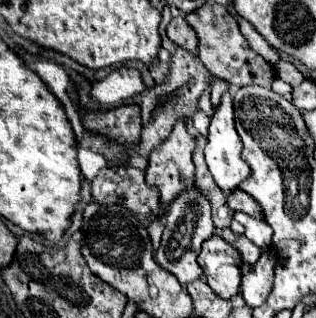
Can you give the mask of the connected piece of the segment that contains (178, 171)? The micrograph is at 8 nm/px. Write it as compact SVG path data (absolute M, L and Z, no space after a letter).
M178 121L170 133L170 137L156 149L150 153L148 157L148 169L146 169L146 183L158 187L160 197L162 197L162 213L158 213L158 217L154 217L154 221L148 221L148 233L152 241L153 250L156 251L160 246L160 237L162 237L162 229L164 229L164 217L170 209L170 201L174 201L174 197L178 197L178 193L182 193L182 189L188 185L188 181L194 177L194 163L192 163L192 151L194 151L194 137L188 133L186 123Z

